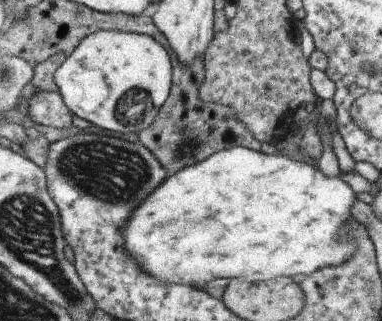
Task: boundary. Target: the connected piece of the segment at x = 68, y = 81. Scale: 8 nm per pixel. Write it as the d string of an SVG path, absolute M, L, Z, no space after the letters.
M96 31L80 40L76 48L65 56L53 74L53 81L64 106L74 116L108 132L136 134L154 120L158 109L168 98L174 76L175 68L171 66L168 51L151 36L132 31Z

